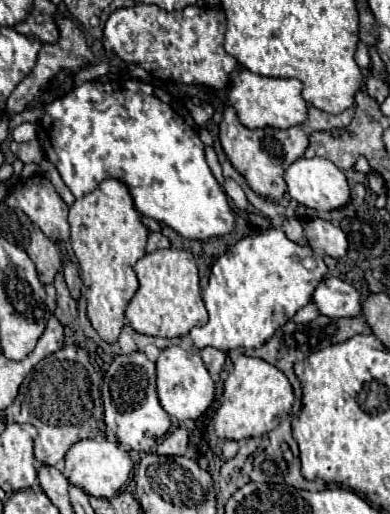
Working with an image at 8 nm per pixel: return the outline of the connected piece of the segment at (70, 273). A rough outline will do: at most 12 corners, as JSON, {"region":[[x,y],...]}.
{"region":[[66,261],[64,277],[70,293],[80,301],[82,281],[78,267]]}

